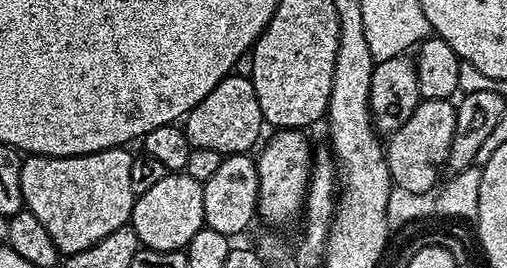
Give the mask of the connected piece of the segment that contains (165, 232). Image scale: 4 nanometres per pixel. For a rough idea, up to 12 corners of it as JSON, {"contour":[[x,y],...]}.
{"contour":[[169,172],[132,205],[141,247],[184,250],[205,229],[203,182]]}

